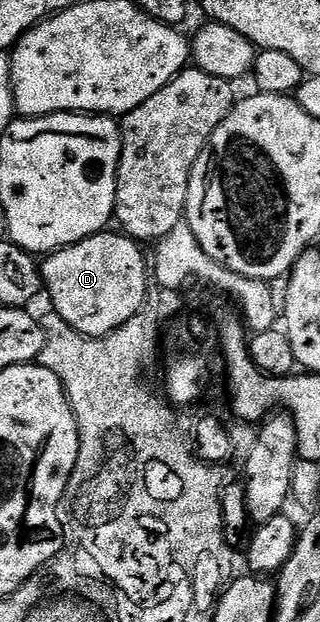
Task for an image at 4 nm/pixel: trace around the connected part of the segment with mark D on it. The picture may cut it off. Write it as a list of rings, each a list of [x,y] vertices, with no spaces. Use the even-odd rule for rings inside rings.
[[[100,231],[95,236],[69,244],[67,248],[51,252],[40,264],[44,292],[47,297],[50,295],[53,315],[68,322],[68,326],[72,326],[80,334],[92,338],[107,336],[124,326],[124,322],[128,322],[128,318],[132,318],[138,313],[140,306],[144,306],[146,293],[152,284],[148,275],[148,256],[147,253],[146,256],[142,253],[143,245],[125,234],[110,231]]]

